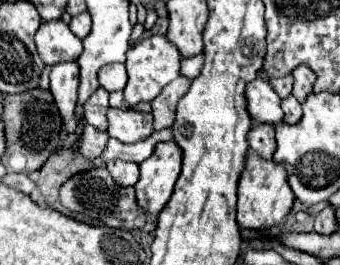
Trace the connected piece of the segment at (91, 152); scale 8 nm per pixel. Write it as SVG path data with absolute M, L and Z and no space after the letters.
M85 125L79 153L85 155L87 159L97 159L105 151L107 141L109 141L109 135L105 131L99 131L99 129L91 127L91 125Z

